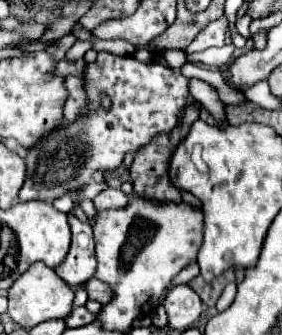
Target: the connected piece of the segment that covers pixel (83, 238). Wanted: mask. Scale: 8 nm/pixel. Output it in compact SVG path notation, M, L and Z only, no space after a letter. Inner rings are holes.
M74 209L68 213L68 223L72 227L72 245L66 259L56 267L60 279L68 285L82 285L90 279L96 271L96 257L94 257L94 239L90 223L82 223L76 219Z

